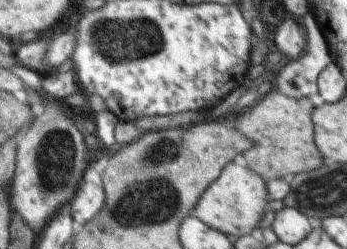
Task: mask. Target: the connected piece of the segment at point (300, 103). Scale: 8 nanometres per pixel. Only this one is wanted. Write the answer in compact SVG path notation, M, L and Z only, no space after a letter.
M273 89L258 105L246 109L246 117L240 113L230 119L237 119L237 129L253 141L253 149L245 155L254 171L270 175L271 180L282 179L286 173L293 177L294 173L309 172L325 163L313 140L312 103L308 98L292 99Z

